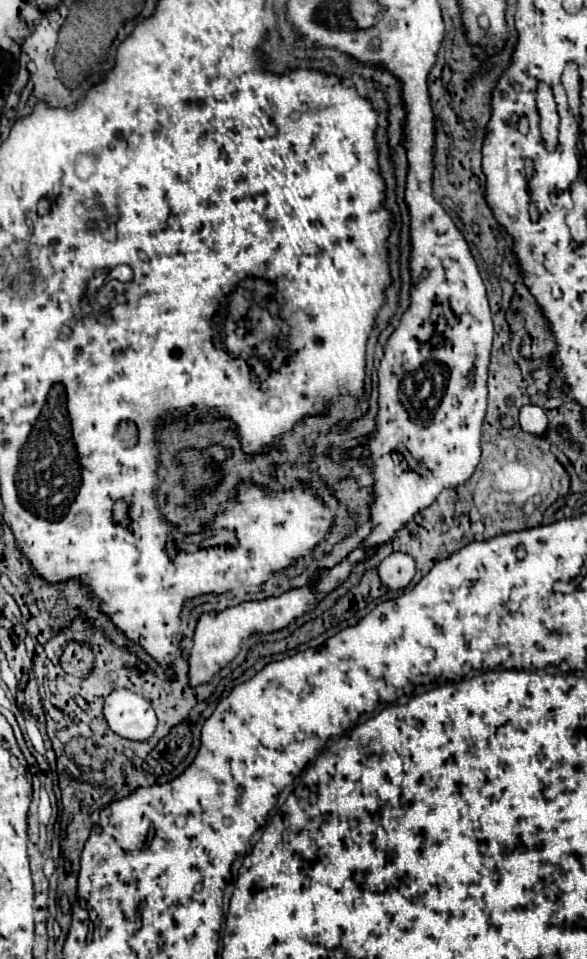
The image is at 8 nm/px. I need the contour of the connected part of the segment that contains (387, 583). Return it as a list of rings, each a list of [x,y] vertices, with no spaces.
[[[394,553],[394,563],[382,563],[382,585],[390,591],[406,589],[414,577],[414,559]]]

